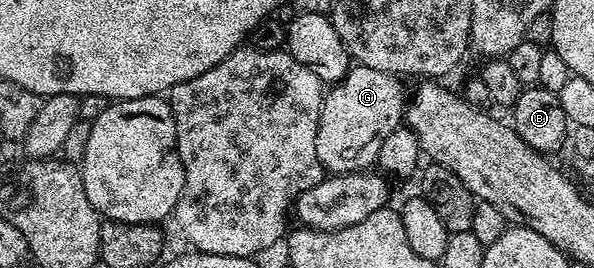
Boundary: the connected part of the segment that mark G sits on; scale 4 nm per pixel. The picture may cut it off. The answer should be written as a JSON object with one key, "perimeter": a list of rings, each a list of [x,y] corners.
{"perimeter":[[[353,64],[339,81],[332,83],[324,91],[319,112],[319,132],[315,136],[315,152],[321,162],[322,171],[330,175],[360,174],[376,163],[383,140],[387,140],[387,136],[391,136],[391,132],[395,132],[395,128],[402,125],[405,117],[407,90],[405,94],[405,86],[401,82],[404,81],[396,74]]]}

